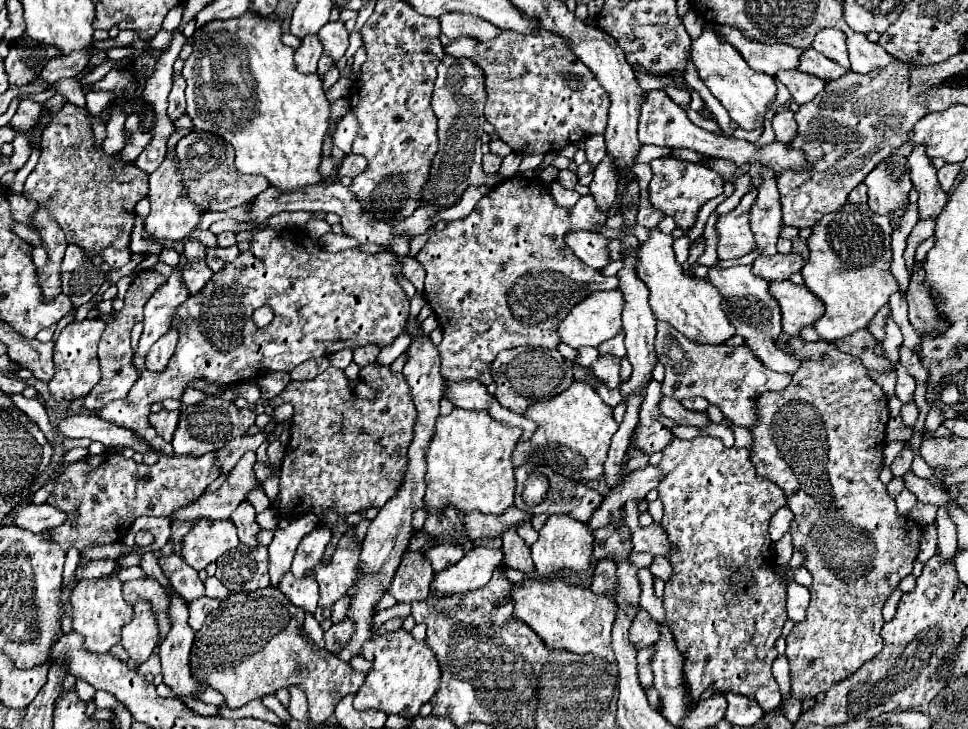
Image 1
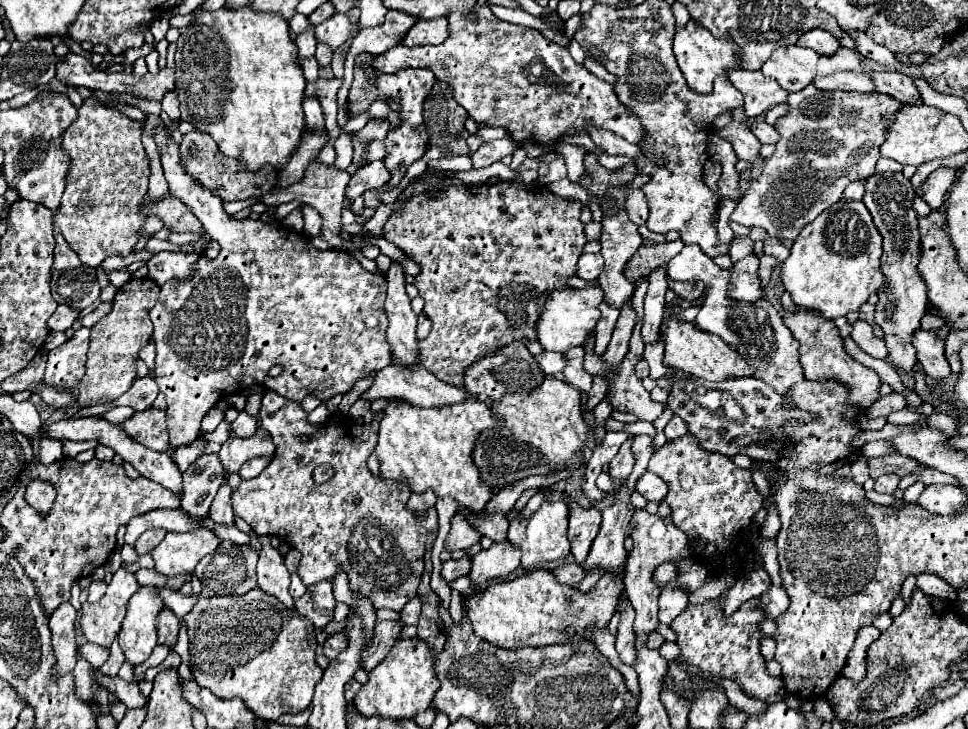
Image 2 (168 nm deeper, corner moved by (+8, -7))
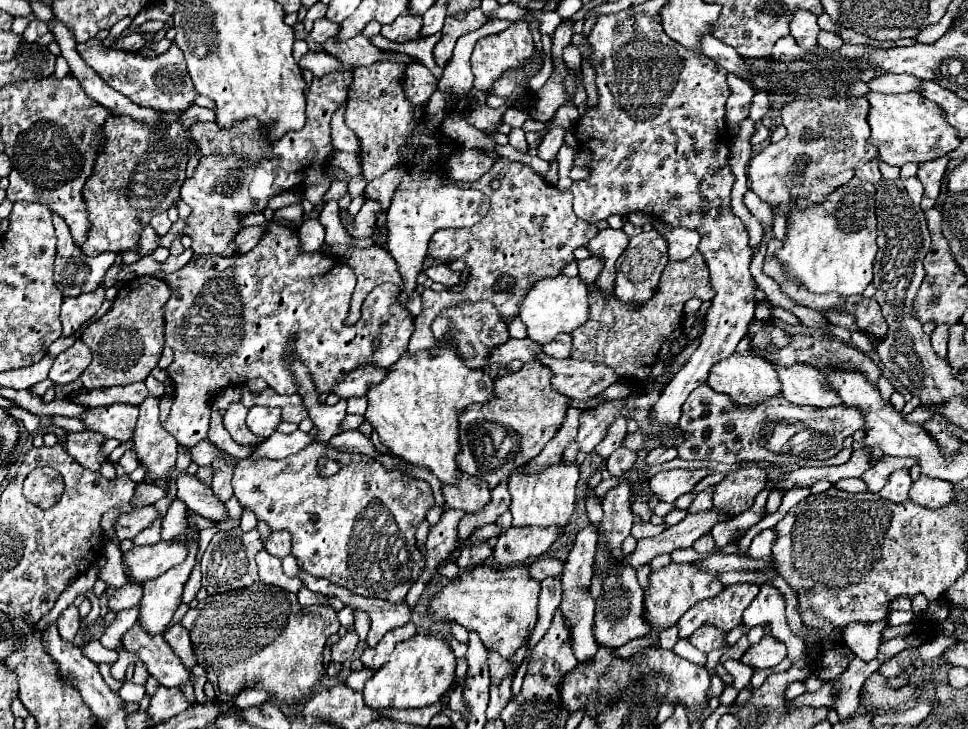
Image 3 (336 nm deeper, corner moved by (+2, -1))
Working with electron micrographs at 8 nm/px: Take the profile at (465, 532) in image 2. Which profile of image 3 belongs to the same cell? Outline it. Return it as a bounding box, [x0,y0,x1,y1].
[404,509,465,607]

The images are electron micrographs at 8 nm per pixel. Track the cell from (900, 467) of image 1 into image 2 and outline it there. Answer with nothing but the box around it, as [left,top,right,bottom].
[875,473,899,493]

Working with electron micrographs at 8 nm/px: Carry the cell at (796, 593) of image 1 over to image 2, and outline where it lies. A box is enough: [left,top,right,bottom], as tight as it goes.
[761,587,789,619]

